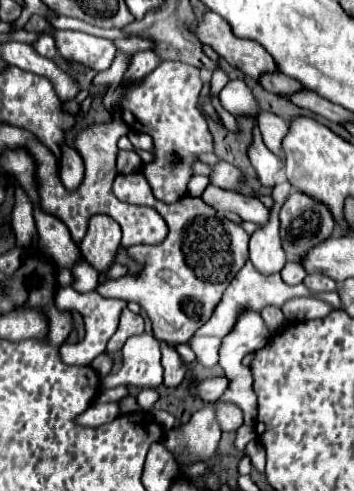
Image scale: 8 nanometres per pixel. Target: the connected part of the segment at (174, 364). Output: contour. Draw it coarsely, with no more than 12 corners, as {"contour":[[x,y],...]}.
{"contour":[[162,344],[164,386],[180,386],[188,368]]}

